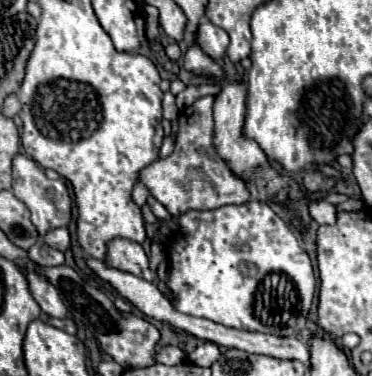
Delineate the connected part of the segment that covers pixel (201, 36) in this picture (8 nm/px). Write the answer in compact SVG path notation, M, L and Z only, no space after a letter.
M204 20L198 24L198 30L196 30L196 38L194 42L212 58L212 60L218 60L226 54L226 48L228 48L228 34L214 26L210 20Z

